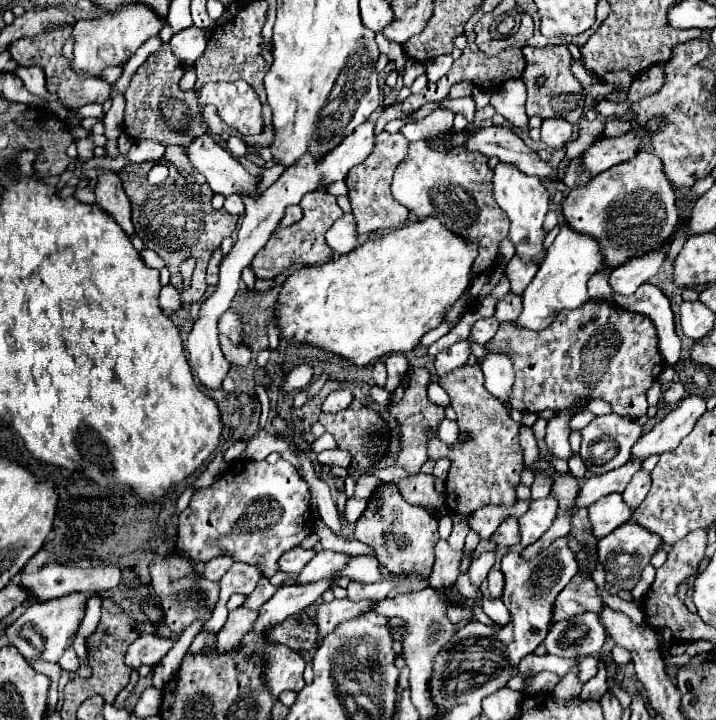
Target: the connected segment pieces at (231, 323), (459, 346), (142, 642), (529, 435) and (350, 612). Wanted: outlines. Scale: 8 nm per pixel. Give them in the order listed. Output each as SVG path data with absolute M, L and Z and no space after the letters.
M233 309L223 313L223 317L219 319L219 333L227 335L235 345L243 343L243 323Z
M457 341L455 345L451 345L449 349L441 351L437 357L435 357L435 371L437 371L437 377L445 377L447 373L451 373L453 369L457 367L463 367L467 363L471 355L471 345L469 341Z
M141 635L137 641L127 649L125 663L133 669L139 669L141 665L155 665L159 663L167 651L175 645L175 637L163 637L163 635Z
M521 425L521 431L519 431L519 441L521 441L521 447L525 451L525 465L531 468L531 465L537 461L537 455L539 455L539 447L535 443L535 437L533 437L533 431L525 425Z
M333 599L331 603L321 603L317 607L315 613L315 625L317 625L318 639L316 641L316 648L319 646L323 637L331 631L335 631L339 627L339 623L349 621L361 613L365 613L369 607L373 605L373 601L359 601L353 603L349 599Z

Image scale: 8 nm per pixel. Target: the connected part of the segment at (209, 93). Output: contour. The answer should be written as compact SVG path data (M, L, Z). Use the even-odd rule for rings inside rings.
M233 81L233 83L207 83L199 95L195 95L193 91L181 91L181 97L187 97L189 107L191 107L191 115L195 121L201 119L201 107L199 105L215 105L219 117L223 119L223 123L227 123L229 127L237 129L241 135L257 135L263 127L263 117L261 117L261 101L257 97L257 93L253 91L253 87L245 81Z

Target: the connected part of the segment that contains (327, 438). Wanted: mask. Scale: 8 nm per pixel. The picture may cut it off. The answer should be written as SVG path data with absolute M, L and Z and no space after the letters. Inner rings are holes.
M325 433L325 435L321 435L321 437L311 445L311 449L313 449L315 453L321 453L321 451L325 451L325 449L337 449L337 443L335 443L333 435Z

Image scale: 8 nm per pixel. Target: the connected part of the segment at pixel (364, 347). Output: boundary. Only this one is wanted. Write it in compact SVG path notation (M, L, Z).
M435 217L411 223L365 241L337 261L323 267L301 267L287 275L275 305L275 321L281 339L291 345L311 345L335 353L353 365L369 365L371 361L397 351L413 349L419 339L441 325L447 309L469 287L473 277L473 261L477 247L467 245L461 237L445 229Z

